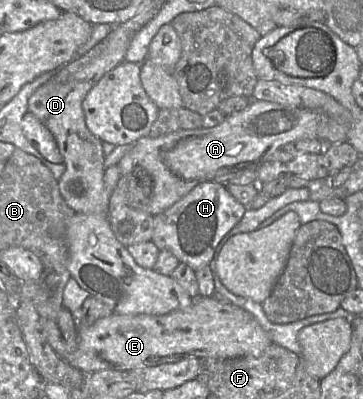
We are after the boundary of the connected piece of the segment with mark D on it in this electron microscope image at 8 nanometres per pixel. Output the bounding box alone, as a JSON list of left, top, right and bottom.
[28,25,135,214]

